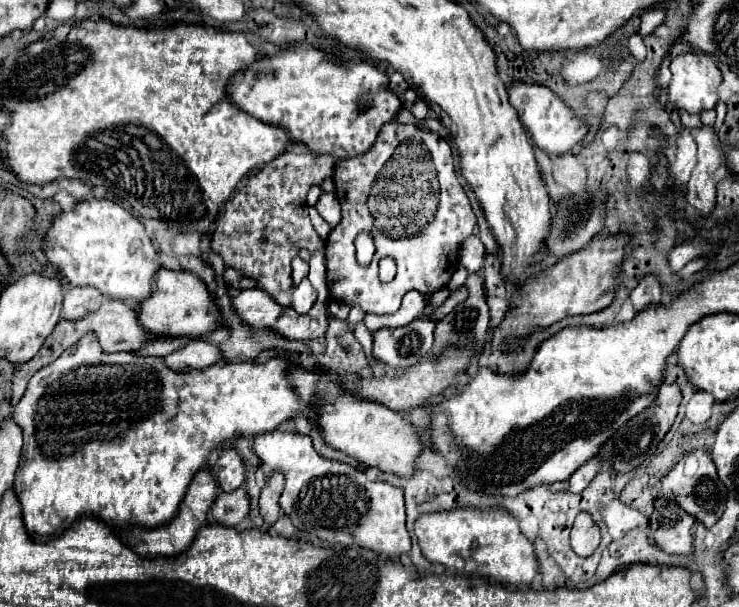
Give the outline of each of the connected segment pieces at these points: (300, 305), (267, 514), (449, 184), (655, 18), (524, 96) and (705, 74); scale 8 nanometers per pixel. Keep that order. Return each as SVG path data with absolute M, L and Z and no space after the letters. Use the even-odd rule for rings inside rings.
M301 282L301 284L297 284L295 288L293 288L293 310L297 310L299 314L305 314L305 312L309 312L311 310L311 306L315 304L315 300L317 300L317 294L315 294L315 290L311 288L311 284L309 282Z
M273 472L273 476L265 482L263 490L261 490L261 498L259 498L259 512L263 516L265 522L273 524L277 522L279 514L281 514L281 506L279 506L279 496L283 492L283 484L285 478L281 476L281 472Z
M393 120L385 124L385 128L381 128L369 152L335 162L333 184L335 196L341 204L341 222L331 230L325 242L327 288L333 300L343 302L347 306L359 306L365 314L381 316L397 312L403 294L409 290L417 290L429 296L449 284L453 272L459 266L459 248L463 240L467 240L475 232L477 220L455 176L451 148L439 134ZM363 230L371 234L375 244L373 262L367 268L361 268L355 260L355 238ZM385 256L395 258L397 262L397 276L389 284L383 284L377 278L377 264Z
M655 8L655 10L647 10L643 16L641 16L641 26L639 26L639 34L641 36L647 36L647 34L653 34L655 28L659 24L665 22L665 12Z
M513 82L507 88L507 92L509 92L509 102L517 110L517 116L521 120L523 128L527 128L533 142L539 148L543 148L547 154L561 156L565 152L571 152L573 146L579 144L583 140L583 136L587 134L587 124L583 120L579 120L551 88L541 86L541 84Z
M703 52L679 54L671 60L671 82L669 100L685 112L701 112L715 108L719 96L717 86L721 84L721 70Z

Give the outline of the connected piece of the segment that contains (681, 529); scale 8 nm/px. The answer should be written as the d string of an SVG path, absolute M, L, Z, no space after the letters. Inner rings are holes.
M655 500L655 510L651 514L649 526L655 544L669 554L693 554L693 524L695 518L689 516L679 504L667 500Z

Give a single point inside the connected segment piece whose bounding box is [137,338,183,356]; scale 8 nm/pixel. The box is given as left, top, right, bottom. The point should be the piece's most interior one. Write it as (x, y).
(162, 347)

